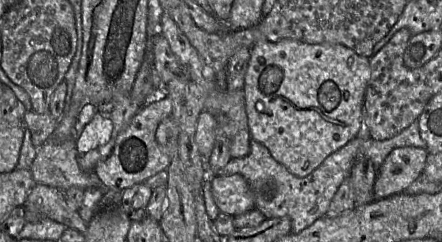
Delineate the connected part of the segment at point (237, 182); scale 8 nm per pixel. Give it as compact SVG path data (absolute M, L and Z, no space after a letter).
M213 175L210 183L220 212L234 217L255 208L253 192L242 175Z

